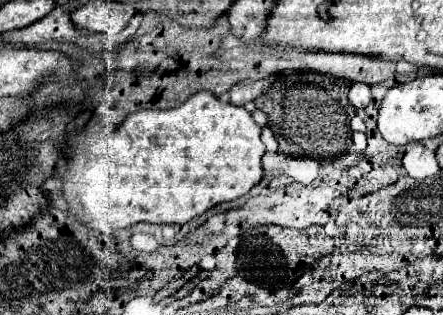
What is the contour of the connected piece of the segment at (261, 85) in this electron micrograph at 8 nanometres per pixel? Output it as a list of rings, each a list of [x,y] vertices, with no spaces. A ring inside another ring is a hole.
[[[243,81],[229,91],[229,101],[233,105],[245,105],[247,101],[255,101],[257,97],[261,97],[265,91],[267,81]]]

